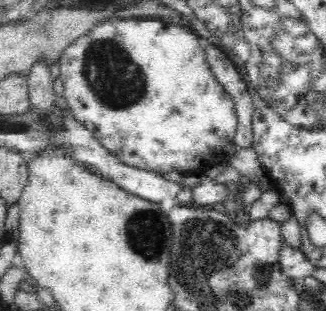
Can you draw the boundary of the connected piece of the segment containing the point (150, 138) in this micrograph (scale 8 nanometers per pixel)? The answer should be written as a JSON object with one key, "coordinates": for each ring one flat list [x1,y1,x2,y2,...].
{"coordinates":[[120,16,102,19,95,22,93,26,81,34,79,38,70,42,59,56,59,77,64,84,63,97,67,101,67,107,73,111,76,119,93,132,95,138,109,149,121,162,129,166,142,168,143,170,167,174,167,172,178,172,186,176,201,173,219,162,226,159,223,148,234,142,235,128,237,126,237,115,234,103,225,89,217,84,217,79,209,70,209,65,204,55,204,47,194,32,189,32,177,24,167,24,161,20,139,20,139,18,121,18]]}

